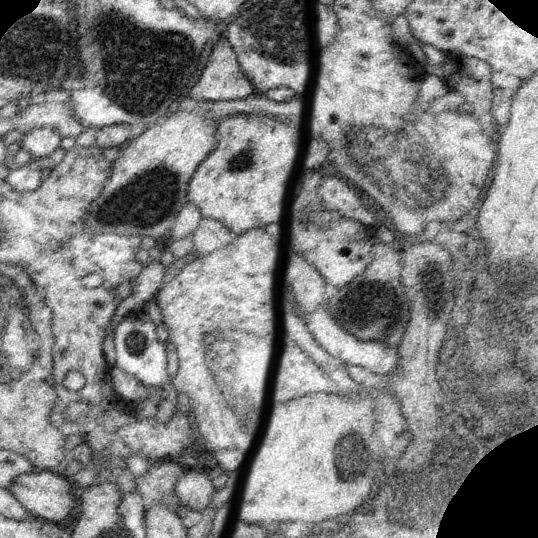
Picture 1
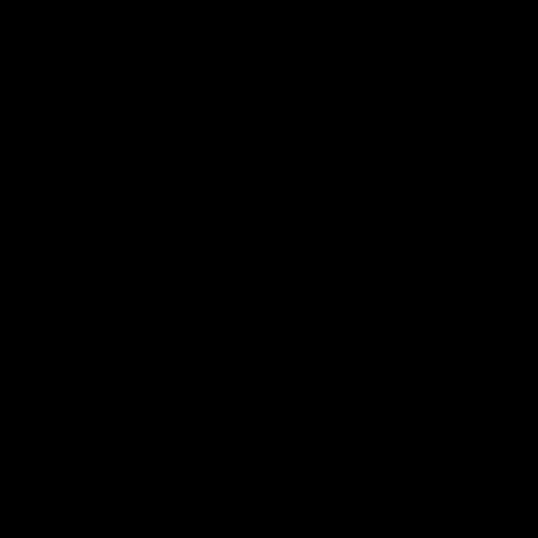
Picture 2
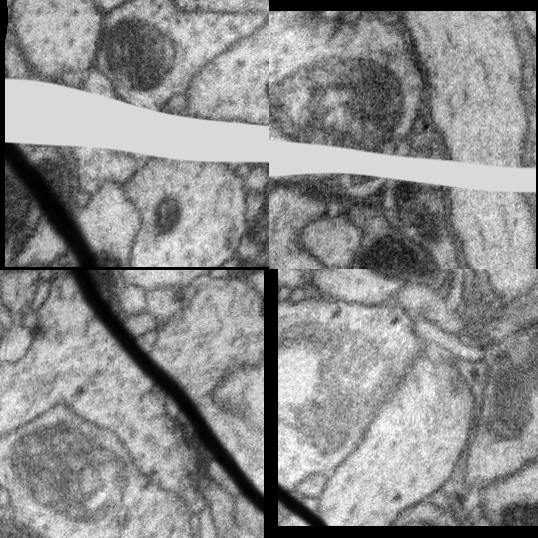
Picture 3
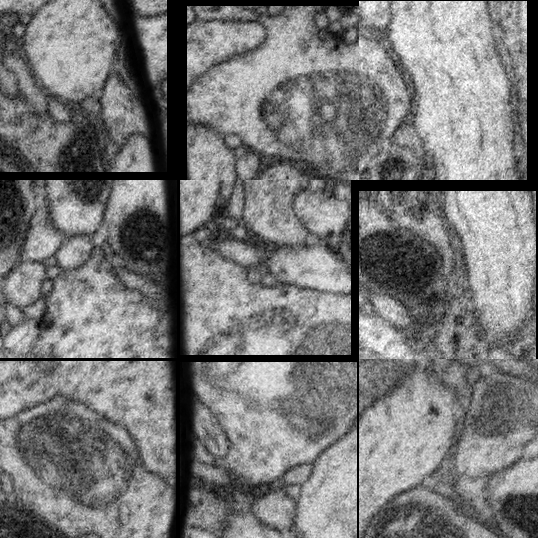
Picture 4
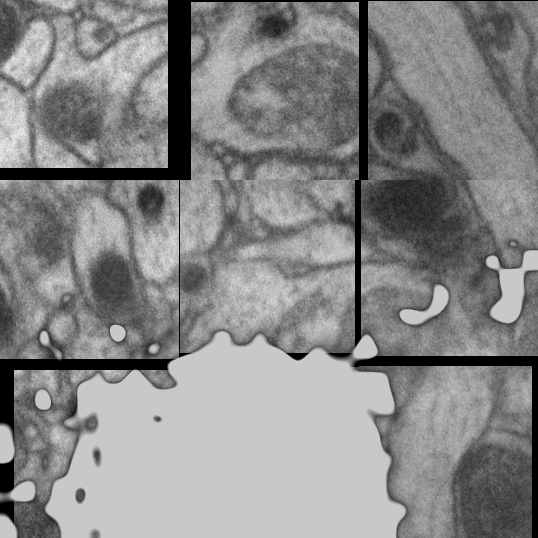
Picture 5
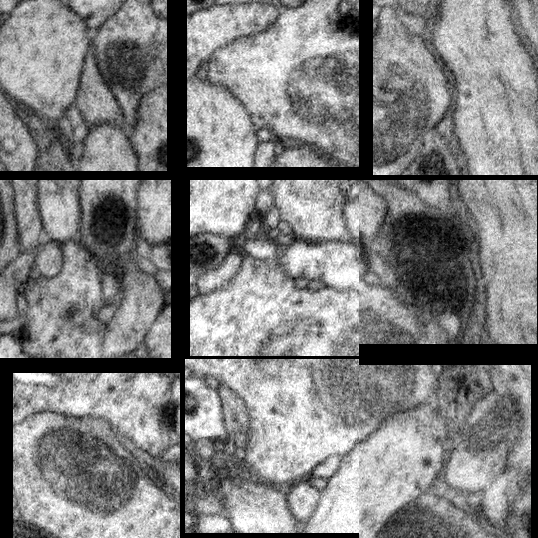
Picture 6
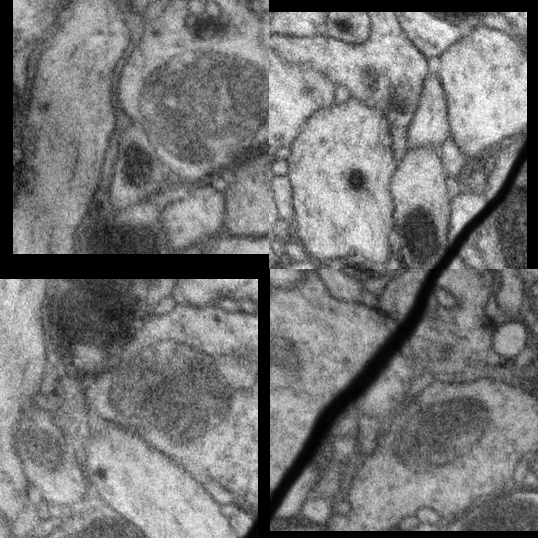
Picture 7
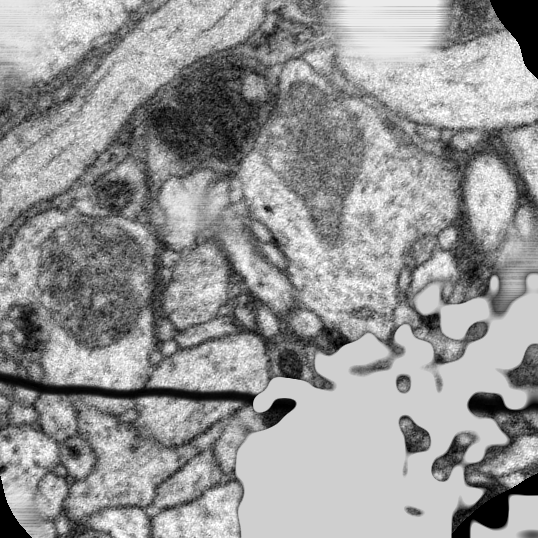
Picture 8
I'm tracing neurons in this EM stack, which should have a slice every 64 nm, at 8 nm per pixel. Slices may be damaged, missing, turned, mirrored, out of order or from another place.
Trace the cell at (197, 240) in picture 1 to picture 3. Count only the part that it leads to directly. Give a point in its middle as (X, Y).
(165, 303)

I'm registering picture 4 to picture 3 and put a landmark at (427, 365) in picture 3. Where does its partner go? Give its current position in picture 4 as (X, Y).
(414, 365)

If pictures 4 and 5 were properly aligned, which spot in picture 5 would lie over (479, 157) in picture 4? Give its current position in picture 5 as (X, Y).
(461, 89)

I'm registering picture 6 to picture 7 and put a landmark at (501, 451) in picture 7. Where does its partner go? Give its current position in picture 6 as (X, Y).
(28, 486)

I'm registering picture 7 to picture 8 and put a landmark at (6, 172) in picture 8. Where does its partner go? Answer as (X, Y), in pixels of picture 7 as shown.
(66, 80)

